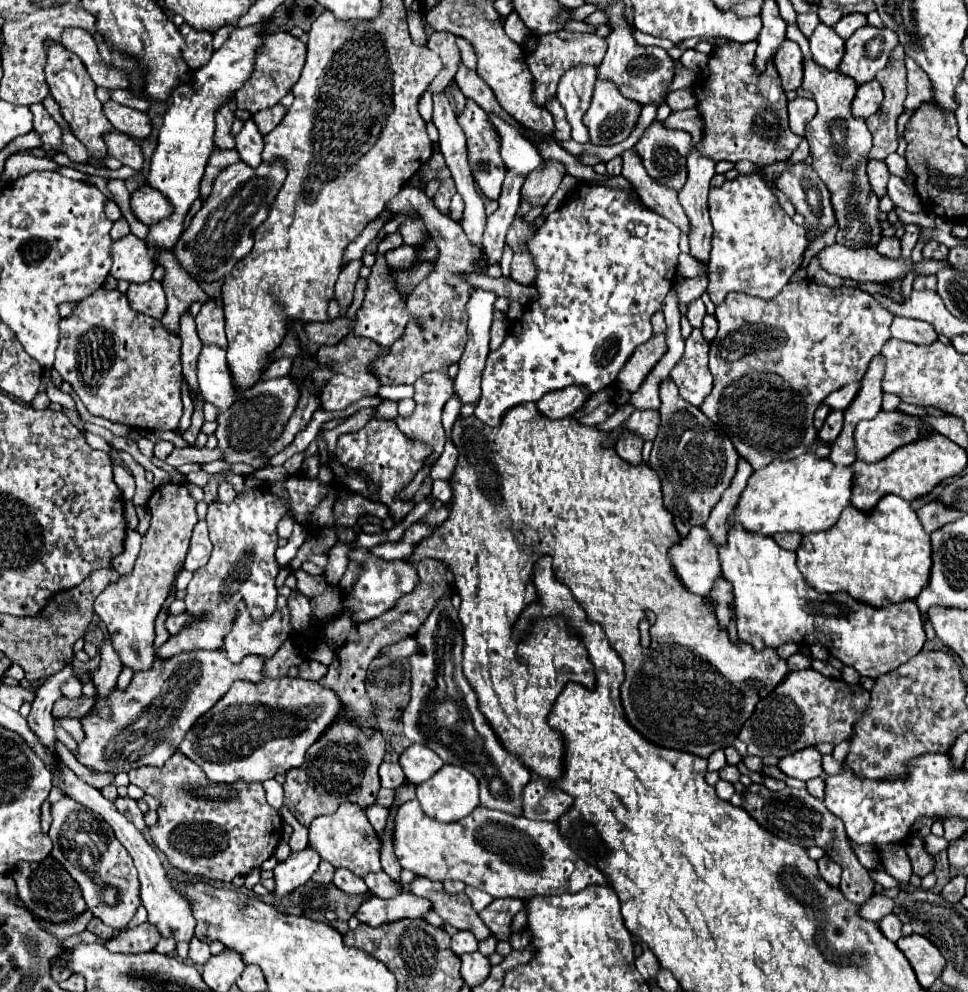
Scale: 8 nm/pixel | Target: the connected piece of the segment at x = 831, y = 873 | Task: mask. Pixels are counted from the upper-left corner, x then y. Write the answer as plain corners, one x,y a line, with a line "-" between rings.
824,855
824,857
818,861
818,867
820,867
820,875
822,875
822,879
826,879
828,885
834,885
834,887
840,885
842,869
840,869
834,861
830,861
830,859

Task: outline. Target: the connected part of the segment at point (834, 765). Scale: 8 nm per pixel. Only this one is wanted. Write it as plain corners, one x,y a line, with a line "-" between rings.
832,755
822,756
822,767
828,775
839,774
842,769
842,763
836,761

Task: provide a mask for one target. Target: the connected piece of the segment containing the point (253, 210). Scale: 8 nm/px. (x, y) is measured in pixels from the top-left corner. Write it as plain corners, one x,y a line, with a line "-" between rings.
282,161
272,165
262,163
260,167
246,167
246,163
234,163
226,167
214,181
212,195
202,205
202,209
192,217
190,227
182,233
176,243
176,259
190,273
192,279
216,281
224,279
226,273
252,251
252,233
264,223
270,203
276,199
282,183
286,179
286,167

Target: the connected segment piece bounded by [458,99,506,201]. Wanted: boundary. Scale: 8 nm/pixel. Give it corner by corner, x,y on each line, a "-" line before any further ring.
470,99
466,101
466,107
464,107
462,115
458,115
458,123
460,123
460,127
466,135
466,141
468,141
468,161
470,161
472,175
474,175
474,181
476,181
478,189
488,199
498,201
502,181
504,181
504,175
506,175
506,165
502,163
502,157
500,157
500,151
498,151
498,135
494,135
494,127
490,127
490,123
486,123
486,113
476,103
470,103

